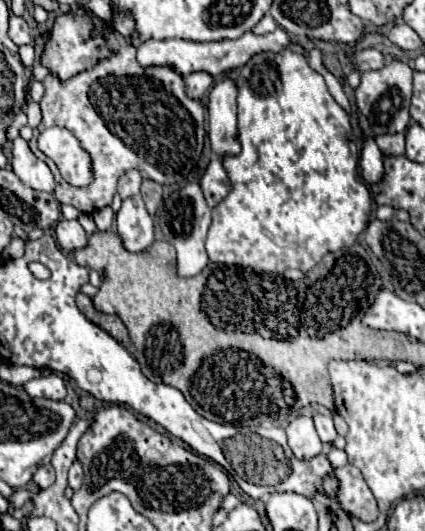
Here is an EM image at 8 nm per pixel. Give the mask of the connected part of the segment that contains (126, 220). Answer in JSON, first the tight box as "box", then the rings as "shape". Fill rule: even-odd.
{"box":[116,196,154,252],"shape":[[[142,196],[122,202],[116,214],[116,230],[130,252],[144,252],[154,244],[154,220],[148,214]]]}

